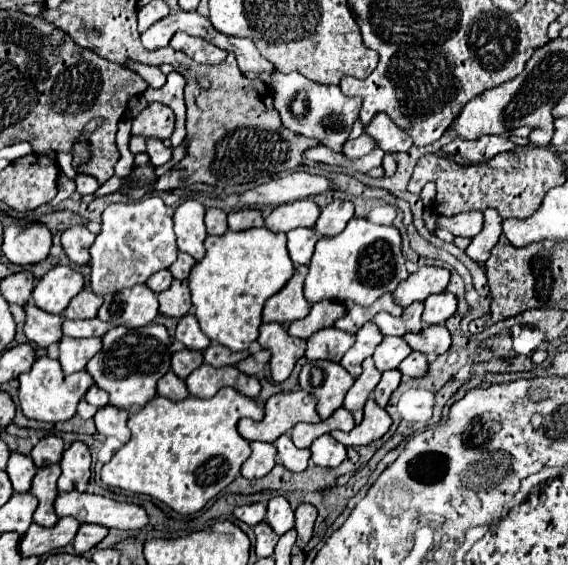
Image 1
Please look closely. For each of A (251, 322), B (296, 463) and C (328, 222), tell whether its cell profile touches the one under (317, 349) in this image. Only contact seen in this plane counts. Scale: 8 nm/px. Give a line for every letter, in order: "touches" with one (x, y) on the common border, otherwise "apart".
A: apart
B: apart
C: apart

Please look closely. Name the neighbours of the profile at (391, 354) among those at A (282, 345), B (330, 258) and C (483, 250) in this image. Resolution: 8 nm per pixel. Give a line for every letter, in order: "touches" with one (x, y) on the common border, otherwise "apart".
A: apart
B: apart
C: apart

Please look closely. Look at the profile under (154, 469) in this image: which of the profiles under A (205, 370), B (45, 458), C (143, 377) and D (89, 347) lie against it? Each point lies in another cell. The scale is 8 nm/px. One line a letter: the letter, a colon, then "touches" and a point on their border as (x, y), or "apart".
A: touches (219, 390)
B: apart
C: touches (143, 405)
D: apart

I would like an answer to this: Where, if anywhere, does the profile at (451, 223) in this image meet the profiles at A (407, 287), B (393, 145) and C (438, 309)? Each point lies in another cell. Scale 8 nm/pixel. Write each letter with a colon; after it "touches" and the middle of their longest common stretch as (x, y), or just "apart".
A: apart
B: apart
C: apart

